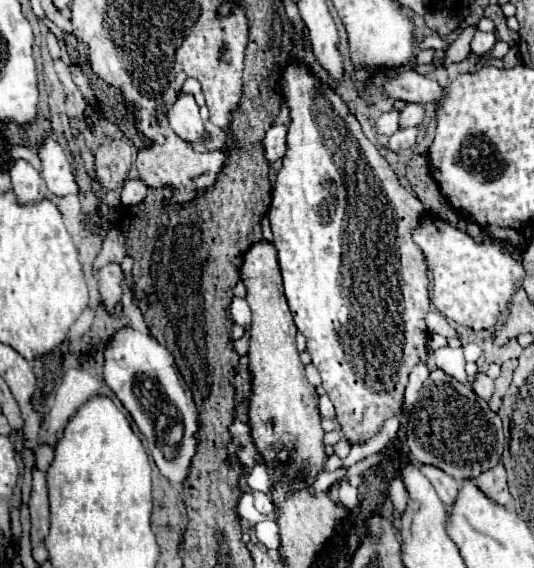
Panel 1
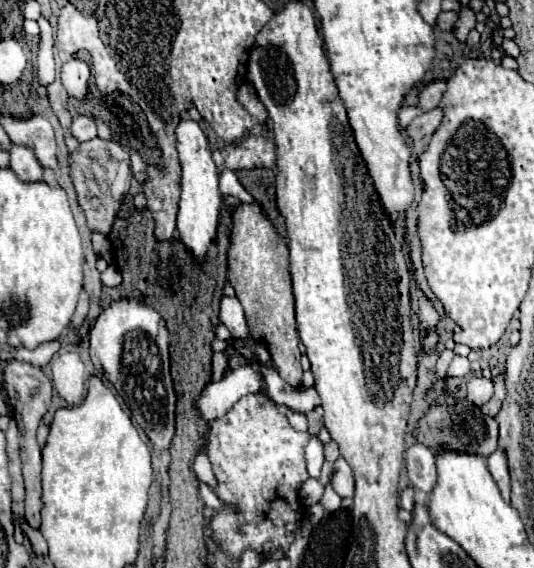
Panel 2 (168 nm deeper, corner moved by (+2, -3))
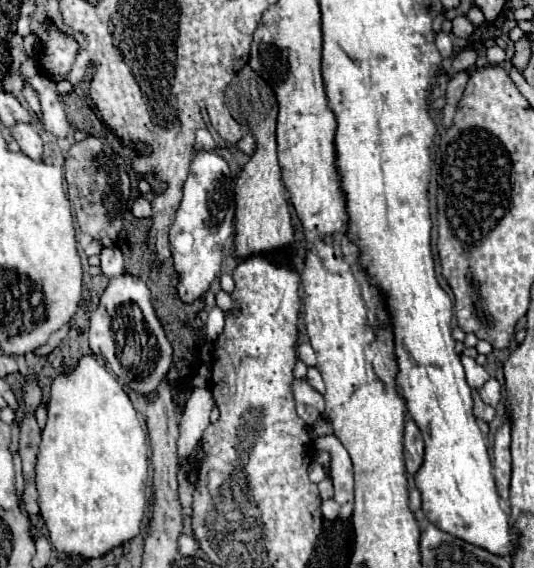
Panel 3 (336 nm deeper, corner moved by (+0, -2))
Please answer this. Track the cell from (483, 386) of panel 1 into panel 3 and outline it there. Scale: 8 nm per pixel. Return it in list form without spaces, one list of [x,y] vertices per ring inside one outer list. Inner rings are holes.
[[[488,379],[488,381],[478,389],[478,393],[480,393],[480,397],[482,397],[484,403],[496,407],[498,401],[500,401],[500,383],[498,383],[496,379]]]

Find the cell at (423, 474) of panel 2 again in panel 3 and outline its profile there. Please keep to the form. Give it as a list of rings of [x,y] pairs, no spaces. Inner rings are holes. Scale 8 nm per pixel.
[[[412,419],[406,421],[406,433],[404,433],[404,457],[406,457],[406,469],[410,475],[416,475],[422,467],[424,459],[424,441],[422,435]]]

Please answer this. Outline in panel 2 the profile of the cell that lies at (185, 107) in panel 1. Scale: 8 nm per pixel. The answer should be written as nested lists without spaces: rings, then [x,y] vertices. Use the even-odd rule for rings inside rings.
[[[184,118],[176,128],[176,136],[178,136],[178,154],[182,164],[182,196],[178,204],[178,216],[176,216],[178,240],[192,252],[194,262],[202,264],[208,252],[208,246],[216,240],[216,232],[220,224],[220,206],[222,206],[222,194],[218,188],[220,174],[210,156],[208,140],[202,134],[198,122]]]

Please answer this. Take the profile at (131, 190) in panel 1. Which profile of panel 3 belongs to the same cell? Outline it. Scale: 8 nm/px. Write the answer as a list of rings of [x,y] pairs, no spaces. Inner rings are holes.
[[[140,195],[134,205],[132,205],[132,215],[134,217],[150,217],[150,203]]]

